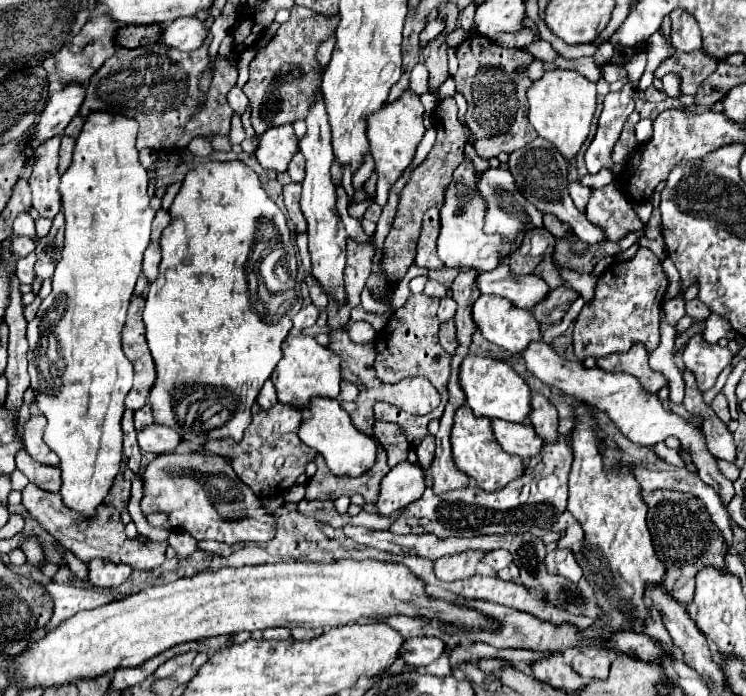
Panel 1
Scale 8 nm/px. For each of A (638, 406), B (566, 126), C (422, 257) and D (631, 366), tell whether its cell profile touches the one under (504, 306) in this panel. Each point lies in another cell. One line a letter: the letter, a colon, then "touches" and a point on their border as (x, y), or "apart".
A: touches (529, 345)
B: apart
C: apart
D: apart

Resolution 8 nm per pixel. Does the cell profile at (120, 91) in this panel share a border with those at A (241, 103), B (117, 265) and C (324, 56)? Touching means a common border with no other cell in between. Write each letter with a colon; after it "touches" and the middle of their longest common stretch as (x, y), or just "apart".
A: touches (227, 100)
B: touches (125, 116)
C: apart

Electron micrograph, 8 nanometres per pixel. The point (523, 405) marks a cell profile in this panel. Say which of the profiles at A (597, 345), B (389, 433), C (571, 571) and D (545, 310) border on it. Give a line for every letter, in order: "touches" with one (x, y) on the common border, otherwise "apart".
A: apart
B: apart
C: apart
D: apart

